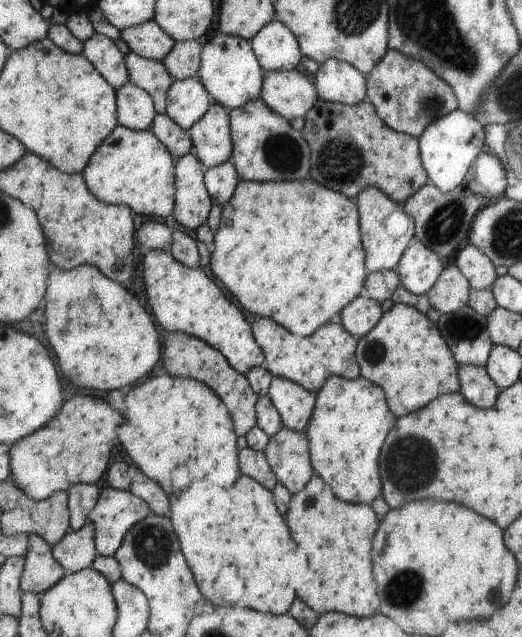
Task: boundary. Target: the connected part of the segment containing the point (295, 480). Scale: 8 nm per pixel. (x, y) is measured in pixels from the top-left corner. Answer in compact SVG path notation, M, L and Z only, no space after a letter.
M282 426L281 430L269 439L264 453L266 453L267 462L275 472L276 479L291 494L302 491L316 474L311 464L310 440L304 430L294 431L292 428Z

